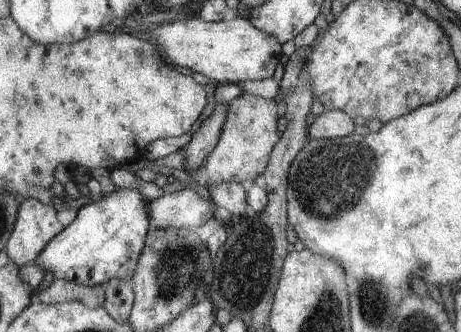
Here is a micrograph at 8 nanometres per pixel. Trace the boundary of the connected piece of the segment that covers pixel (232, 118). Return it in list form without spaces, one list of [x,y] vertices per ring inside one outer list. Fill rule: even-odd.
[[[241,93],[237,99],[227,104],[227,121],[223,125],[221,137],[215,149],[206,157],[204,166],[207,183],[200,190],[207,193],[211,185],[219,185],[225,181],[240,184],[242,181],[254,181],[258,175],[266,171],[267,161],[277,147],[279,131],[277,131],[277,103],[275,99],[263,99],[250,93]]]

